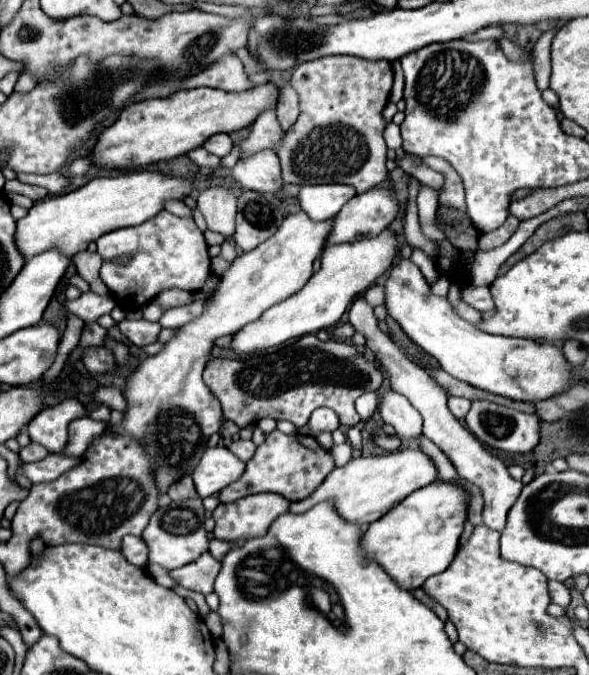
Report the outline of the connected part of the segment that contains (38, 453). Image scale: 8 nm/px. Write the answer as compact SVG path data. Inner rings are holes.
M31 442L29 446L25 446L25 448L21 448L21 452L19 452L19 456L21 456L21 460L23 462L33 462L33 460L41 460L41 458L45 458L49 452L41 446L41 444L35 444L35 442Z

